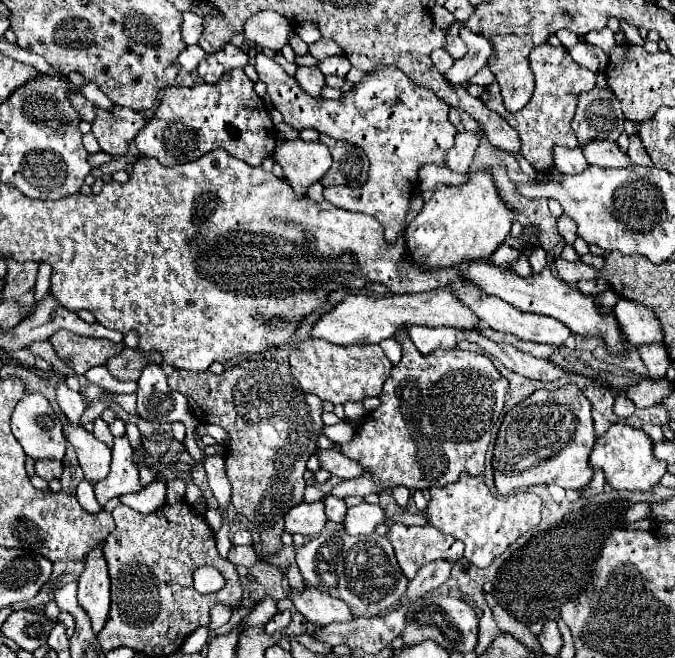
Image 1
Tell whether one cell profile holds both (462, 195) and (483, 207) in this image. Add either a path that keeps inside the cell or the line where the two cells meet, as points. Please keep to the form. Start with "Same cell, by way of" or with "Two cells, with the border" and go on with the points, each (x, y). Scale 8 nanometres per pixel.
Same cell, by way of (474, 196)

